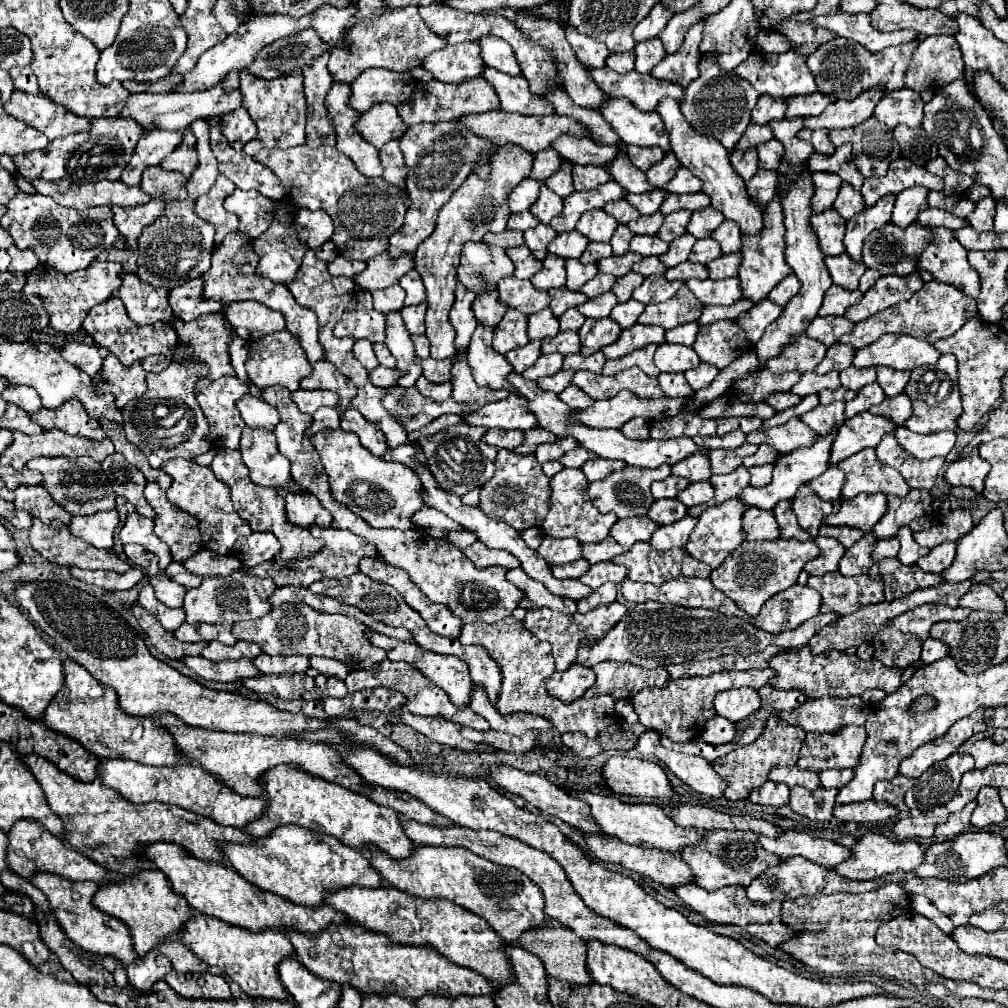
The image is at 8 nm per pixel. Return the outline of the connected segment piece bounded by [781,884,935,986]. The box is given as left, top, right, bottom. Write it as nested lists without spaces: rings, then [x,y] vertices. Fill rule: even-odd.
[[[885,884],[865,894],[837,892],[837,894],[819,894],[813,898],[801,896],[797,900],[787,900],[781,910],[783,922],[785,926],[801,930],[801,934],[793,938],[793,942],[785,942],[781,950],[815,970],[829,972],[831,976],[843,972],[845,974],[871,972],[901,982],[911,982],[915,986],[925,986],[933,982],[935,974],[923,968],[917,962],[917,958],[913,958],[913,954],[881,948],[875,942],[875,932],[881,922],[893,920],[897,916],[905,916],[907,912],[911,914],[911,900],[907,892],[901,890],[901,886],[897,884]]]

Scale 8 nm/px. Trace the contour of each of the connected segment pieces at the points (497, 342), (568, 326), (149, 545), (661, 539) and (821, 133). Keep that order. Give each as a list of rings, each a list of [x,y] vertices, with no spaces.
[[[509,308],[505,318],[495,328],[493,338],[493,350],[499,354],[507,354],[513,348],[525,346],[529,342],[527,338],[527,316],[515,308]]]
[[[569,308],[561,318],[559,318],[559,324],[561,324],[561,330],[579,330],[585,322],[585,316],[577,310],[577,308]]]
[[[131,512],[131,514],[127,516],[127,522],[125,522],[125,526],[121,528],[119,538],[121,538],[123,544],[135,542],[135,544],[145,546],[149,552],[153,552],[153,554],[159,558],[159,568],[161,568],[161,570],[165,570],[165,568],[173,562],[169,546],[153,534],[153,520],[143,518],[143,516],[137,514],[137,512]]]
[[[685,516],[685,518],[677,520],[675,524],[659,526],[659,528],[653,532],[649,544],[651,544],[655,550],[659,550],[659,552],[669,550],[669,548],[683,548],[683,546],[687,544],[689,534],[691,534],[691,530],[695,528],[695,524],[697,524],[697,518]]]
[[[803,128],[803,130],[799,132],[799,138],[801,138],[801,140],[807,140],[809,144],[813,144],[815,152],[821,152],[821,154],[833,154],[835,146],[833,146],[833,142],[829,140],[827,134],[829,134],[827,130],[811,130],[811,128]]]

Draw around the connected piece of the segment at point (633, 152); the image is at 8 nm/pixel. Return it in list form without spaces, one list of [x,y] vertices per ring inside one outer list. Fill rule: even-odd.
[[[627,146],[627,156],[633,166],[647,172],[649,166],[661,162],[665,152],[661,148],[641,148],[641,146]]]

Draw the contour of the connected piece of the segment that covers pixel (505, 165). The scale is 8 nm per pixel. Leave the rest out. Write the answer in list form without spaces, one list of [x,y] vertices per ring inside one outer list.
[[[503,146],[497,150],[497,154],[491,160],[491,178],[481,180],[475,174],[469,174],[469,178],[459,186],[459,190],[453,192],[453,198],[439,210],[435,232],[421,242],[421,246],[415,252],[415,270],[421,274],[425,288],[427,288],[427,338],[431,340],[431,358],[445,360],[457,354],[455,348],[455,332],[449,322],[449,310],[453,306],[453,290],[455,290],[455,266],[459,262],[459,254],[463,250],[463,244],[473,240],[481,242],[481,238],[487,232],[501,232],[505,230],[509,208],[507,198],[513,186],[517,186],[521,180],[529,176],[529,170],[533,166],[533,154],[527,150],[521,150],[519,146]]]

